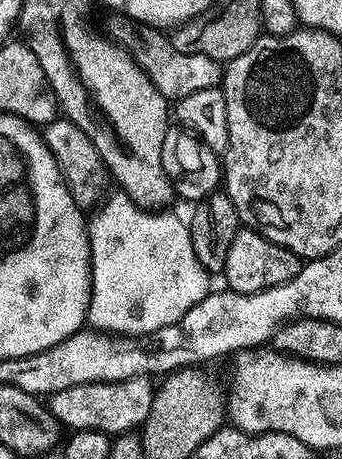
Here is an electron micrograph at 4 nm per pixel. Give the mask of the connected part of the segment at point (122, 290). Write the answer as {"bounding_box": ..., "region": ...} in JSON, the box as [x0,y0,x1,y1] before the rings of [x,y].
{"bounding_box":[88,190,212,338],"region":[[[121,190],[115,191],[115,193],[115,196],[108,197],[106,201],[103,199],[101,203],[93,209],[93,212],[95,211],[94,217],[91,215],[88,220],[88,231],[90,233],[90,311],[88,313],[88,324],[91,329],[97,330],[99,333],[113,334],[118,338],[149,336],[151,332],[155,332],[158,328],[179,323],[183,314],[185,314],[189,308],[196,306],[196,302],[200,302],[205,296],[209,296],[212,291],[212,285],[210,285],[212,276],[211,273],[205,272],[198,264],[196,250],[192,250],[190,229],[187,221],[183,219],[183,217],[181,220],[180,217],[173,216],[172,213],[166,212],[170,210],[151,210],[145,208]]]}

